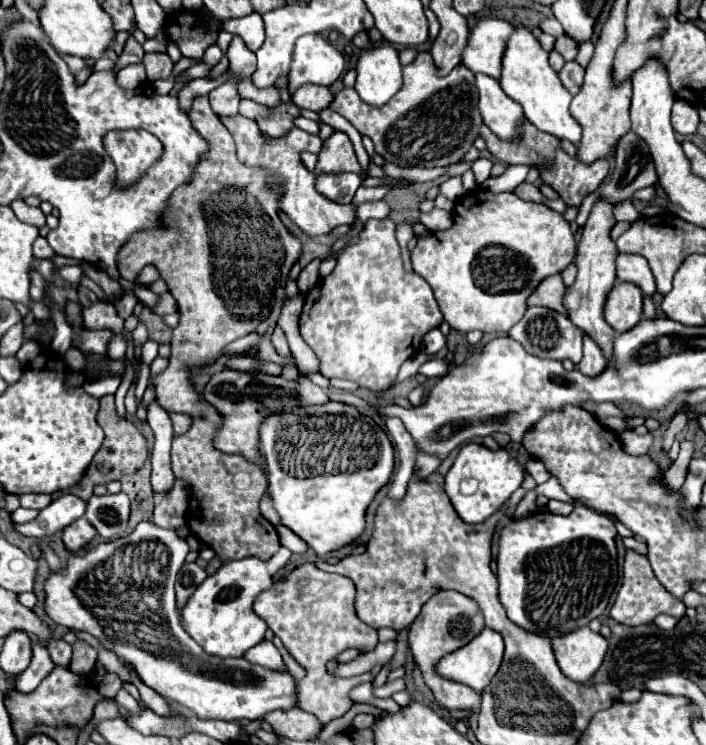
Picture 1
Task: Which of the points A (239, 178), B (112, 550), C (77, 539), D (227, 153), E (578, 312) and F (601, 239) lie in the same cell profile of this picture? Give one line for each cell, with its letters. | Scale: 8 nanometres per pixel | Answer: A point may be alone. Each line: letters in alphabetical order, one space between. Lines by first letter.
A D
B
C
E F

